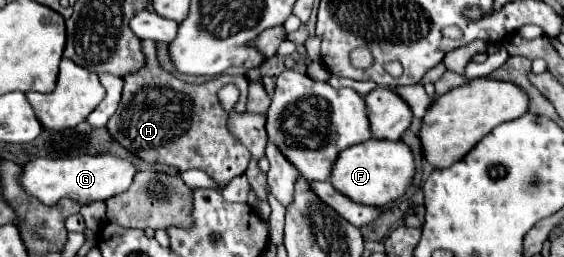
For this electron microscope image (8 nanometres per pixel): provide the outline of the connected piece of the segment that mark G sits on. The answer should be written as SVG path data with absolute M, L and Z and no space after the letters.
M84 155L84 157L76 157L76 159L34 159L28 161L22 167L22 173L18 177L22 189L40 199L46 205L56 205L60 199L72 199L80 205L92 203L92 201L106 201L112 195L124 193L130 183L132 177L136 175L136 167L120 157L114 155Z

